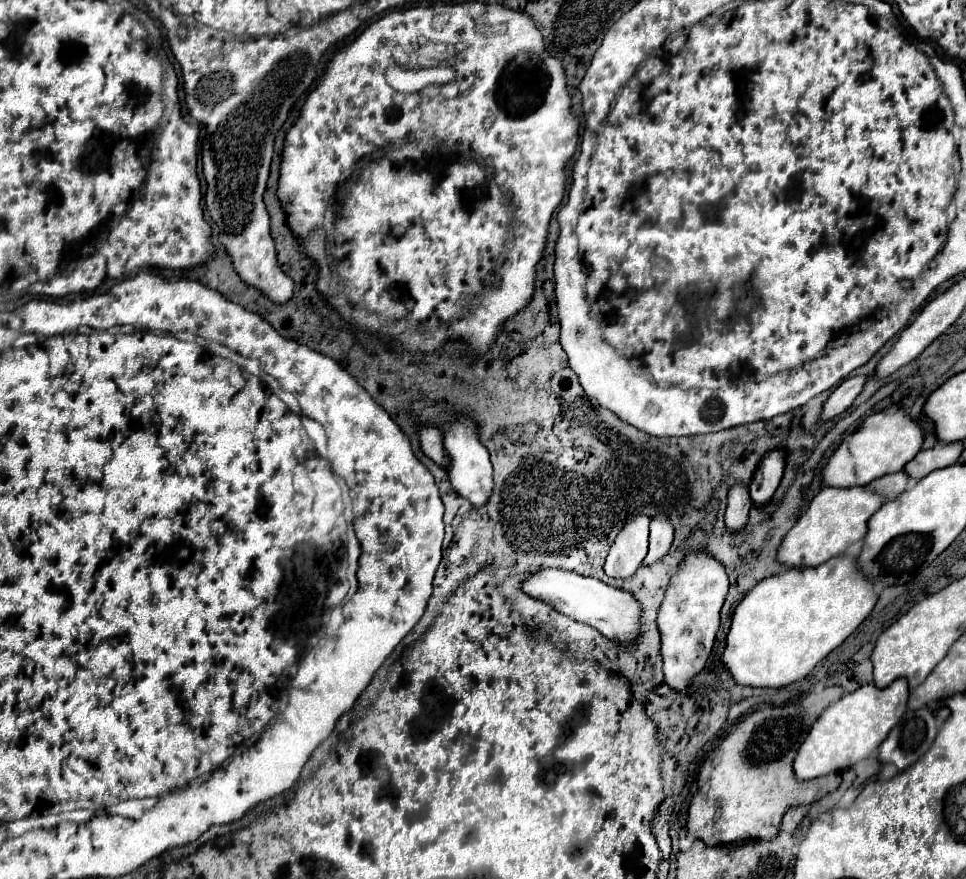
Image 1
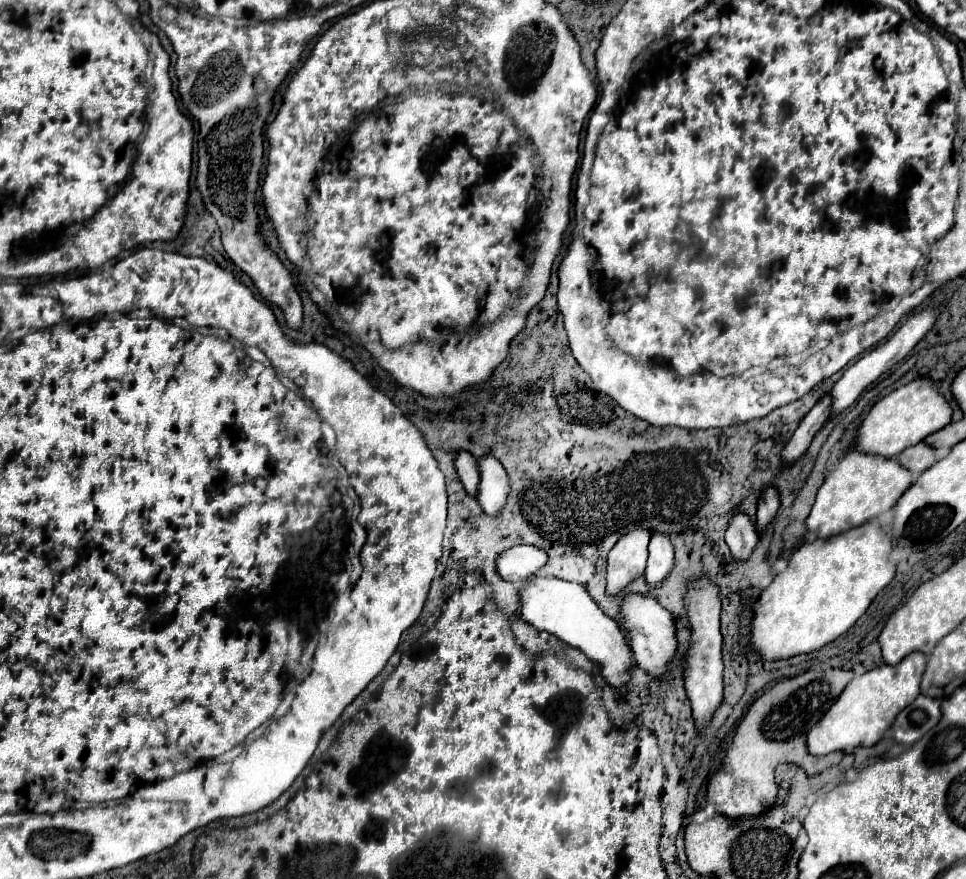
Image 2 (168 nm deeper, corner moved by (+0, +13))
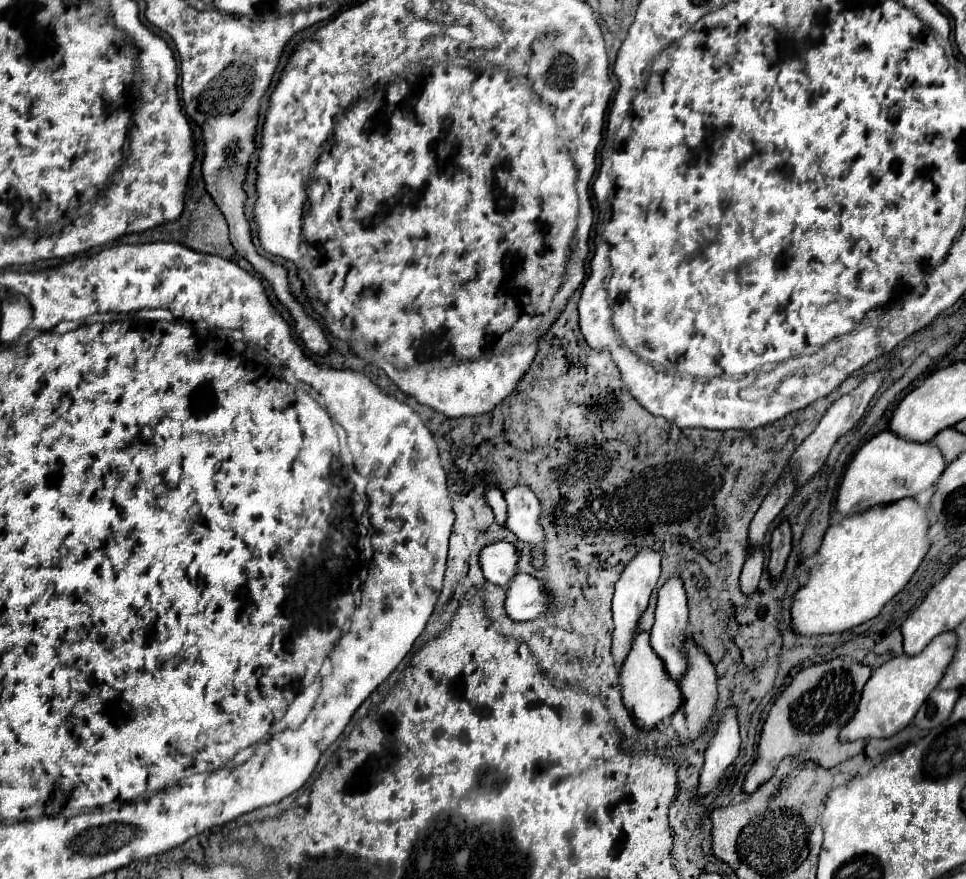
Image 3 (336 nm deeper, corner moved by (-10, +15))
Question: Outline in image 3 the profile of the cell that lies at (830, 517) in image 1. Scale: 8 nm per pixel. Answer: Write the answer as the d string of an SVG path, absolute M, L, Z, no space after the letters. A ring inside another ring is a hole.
M882 430L872 440L868 440L850 460L838 490L836 510L848 516L858 514L874 504L890 504L906 496L916 496L932 486L942 476L944 468L946 460L932 440L910 442L894 434L892 430Z

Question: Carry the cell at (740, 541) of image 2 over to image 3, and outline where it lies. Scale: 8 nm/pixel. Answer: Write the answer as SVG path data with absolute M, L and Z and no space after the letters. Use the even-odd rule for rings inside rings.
M754 550L746 558L744 568L742 568L742 576L740 576L740 590L742 590L742 594L750 596L750 594L754 594L758 590L758 582L760 582L762 570L764 570L762 550Z

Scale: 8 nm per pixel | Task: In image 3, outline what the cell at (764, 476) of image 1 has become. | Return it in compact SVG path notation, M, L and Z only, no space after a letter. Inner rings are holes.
M782 522L774 532L772 532L772 542L770 542L772 554L768 562L768 572L772 580L778 580L786 568L786 560L792 550L792 532L788 522Z

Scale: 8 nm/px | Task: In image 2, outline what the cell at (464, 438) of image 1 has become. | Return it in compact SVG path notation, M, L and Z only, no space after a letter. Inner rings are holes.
M484 454L484 456L476 458L476 464L480 470L476 500L486 514L498 514L500 508L504 506L506 494L508 494L506 470L492 454Z

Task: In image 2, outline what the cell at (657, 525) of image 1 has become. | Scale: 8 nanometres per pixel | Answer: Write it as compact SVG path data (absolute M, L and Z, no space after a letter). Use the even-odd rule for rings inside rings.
M652 532L650 546L648 546L648 566L646 566L646 580L650 586L660 584L668 572L672 570L674 560L674 548L670 542L670 536L664 532Z

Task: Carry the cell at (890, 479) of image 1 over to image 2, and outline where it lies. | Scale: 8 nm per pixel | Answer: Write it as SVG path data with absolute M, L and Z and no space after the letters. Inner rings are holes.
M920 442L920 444L916 444L916 446L906 448L900 456L896 456L896 460L898 460L906 470L910 470L914 476L918 476L920 472L924 472L926 468L930 468L930 466L936 462L934 454L936 454L934 448L930 448L930 446L926 446L924 442Z

